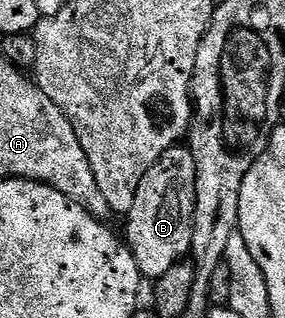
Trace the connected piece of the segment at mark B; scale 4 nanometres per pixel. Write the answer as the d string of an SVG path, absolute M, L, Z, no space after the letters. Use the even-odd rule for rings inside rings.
M185 145L167 149L167 153L147 169L143 181L139 181L135 205L131 205L124 220L124 242L135 257L139 273L146 280L156 281L163 277L171 265L182 262L190 254L196 200L197 170L192 153Z

